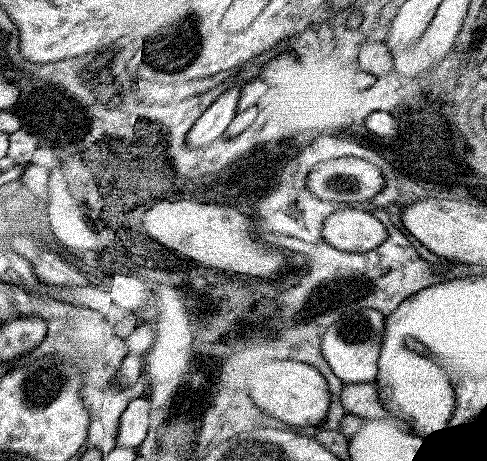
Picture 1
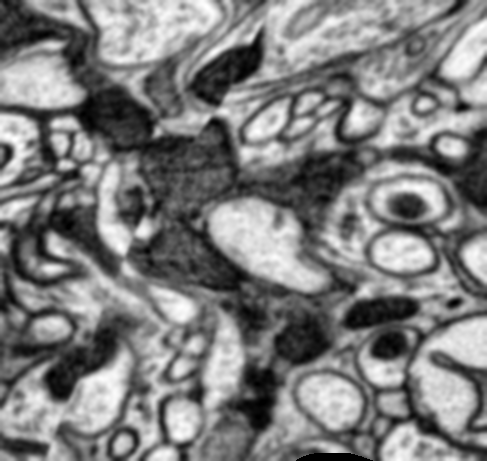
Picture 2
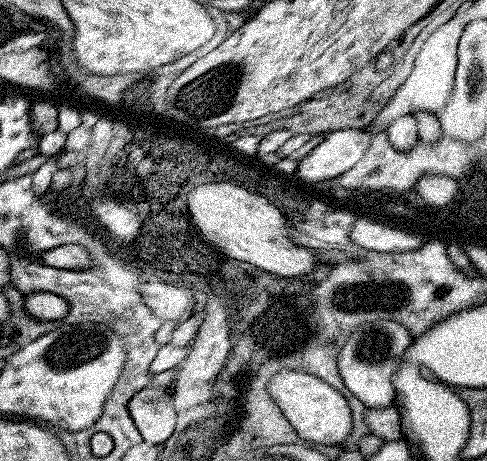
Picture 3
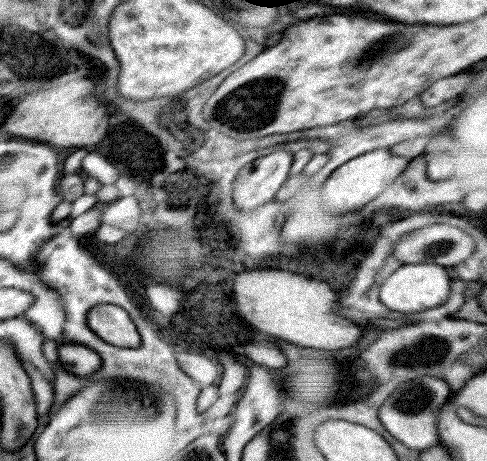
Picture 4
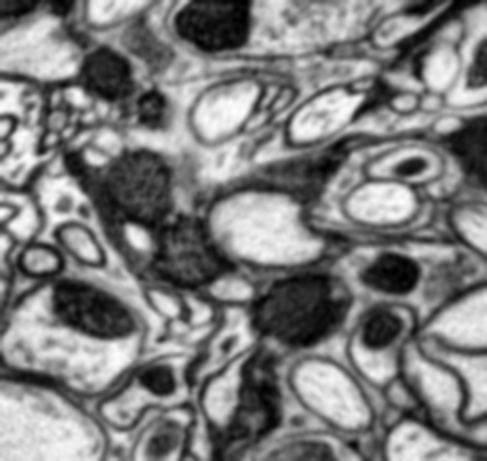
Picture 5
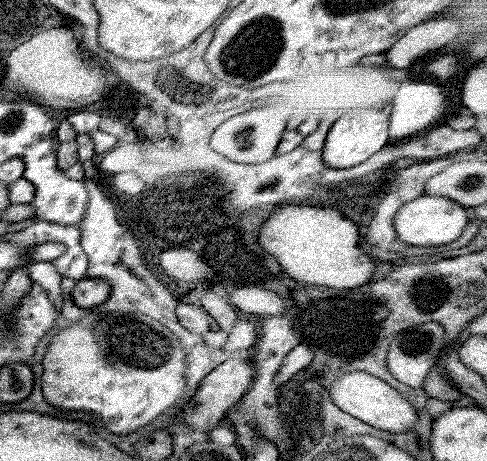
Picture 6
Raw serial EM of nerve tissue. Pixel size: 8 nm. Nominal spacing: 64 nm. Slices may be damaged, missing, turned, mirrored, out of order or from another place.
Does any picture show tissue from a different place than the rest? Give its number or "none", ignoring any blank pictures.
none

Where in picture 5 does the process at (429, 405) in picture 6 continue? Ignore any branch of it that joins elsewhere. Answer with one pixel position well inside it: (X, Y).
(393, 415)

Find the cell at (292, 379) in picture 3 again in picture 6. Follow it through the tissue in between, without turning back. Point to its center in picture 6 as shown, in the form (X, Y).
(360, 394)

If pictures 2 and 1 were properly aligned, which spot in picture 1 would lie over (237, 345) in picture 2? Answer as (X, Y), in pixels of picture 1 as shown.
(191, 330)

